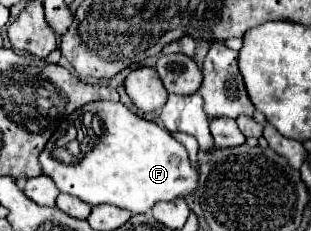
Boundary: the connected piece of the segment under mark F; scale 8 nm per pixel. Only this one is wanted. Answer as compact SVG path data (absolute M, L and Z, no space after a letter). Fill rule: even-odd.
M93 101L73 113L65 131L57 131L41 151L41 167L61 193L75 195L89 205L115 205L131 213L147 213L157 201L175 201L193 195L197 171L189 165L187 149L167 129L141 119L119 101ZM89 147L93 155L89 155Z

